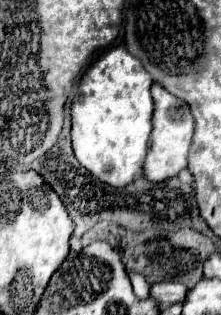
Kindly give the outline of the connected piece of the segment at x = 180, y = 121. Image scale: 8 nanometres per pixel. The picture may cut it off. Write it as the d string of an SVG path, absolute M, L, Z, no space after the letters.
M160 84L152 86L152 98L154 98L154 130L150 136L150 148L144 162L144 176L150 182L164 182L168 178L178 176L184 168L188 168L188 150L194 136L194 116L186 102L166 92Z

